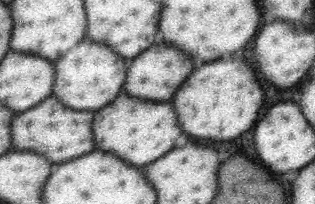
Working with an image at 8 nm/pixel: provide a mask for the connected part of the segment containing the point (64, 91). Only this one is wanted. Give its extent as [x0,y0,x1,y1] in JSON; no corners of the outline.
[53,38,129,110]

